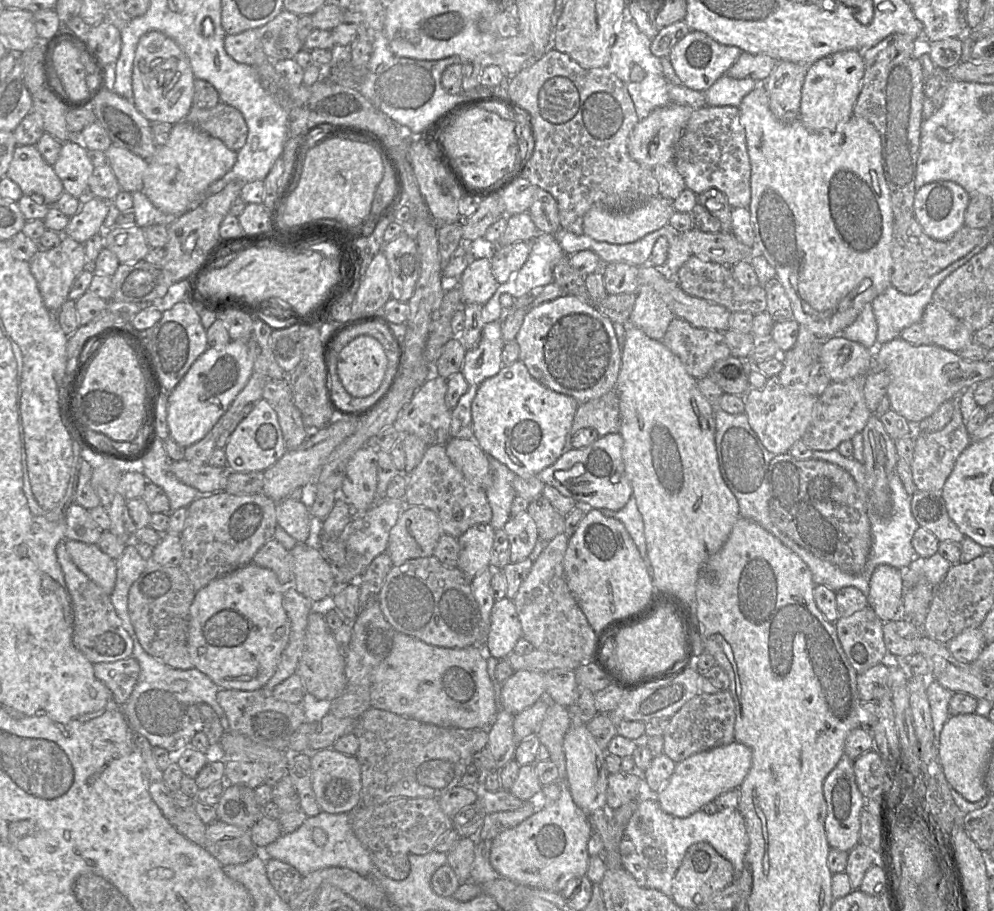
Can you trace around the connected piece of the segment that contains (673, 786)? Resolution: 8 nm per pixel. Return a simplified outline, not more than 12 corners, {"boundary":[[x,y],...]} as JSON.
{"boundary":[[736,741],[677,763],[655,796],[685,818],[737,789],[752,764]]}

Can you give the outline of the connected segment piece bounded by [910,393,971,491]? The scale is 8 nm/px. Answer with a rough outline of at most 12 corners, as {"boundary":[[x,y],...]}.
{"boundary":[[951,399],[950,422],[916,431],[910,467],[917,490],[942,491],[971,442]]}

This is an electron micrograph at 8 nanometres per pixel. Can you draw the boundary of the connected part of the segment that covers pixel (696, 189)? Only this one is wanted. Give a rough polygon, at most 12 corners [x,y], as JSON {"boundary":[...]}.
{"boundary":[[738,107],[694,109],[673,161],[696,195],[749,207]]}

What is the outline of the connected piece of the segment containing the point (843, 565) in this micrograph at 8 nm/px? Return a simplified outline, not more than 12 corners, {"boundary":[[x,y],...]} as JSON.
{"boundary":[[771,460],[770,518],[845,573],[864,570],[868,502],[846,470]]}

